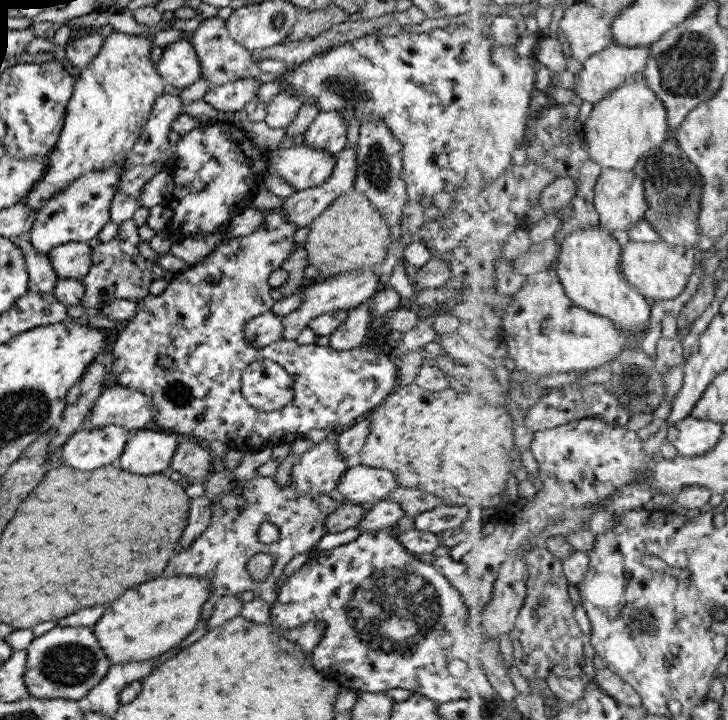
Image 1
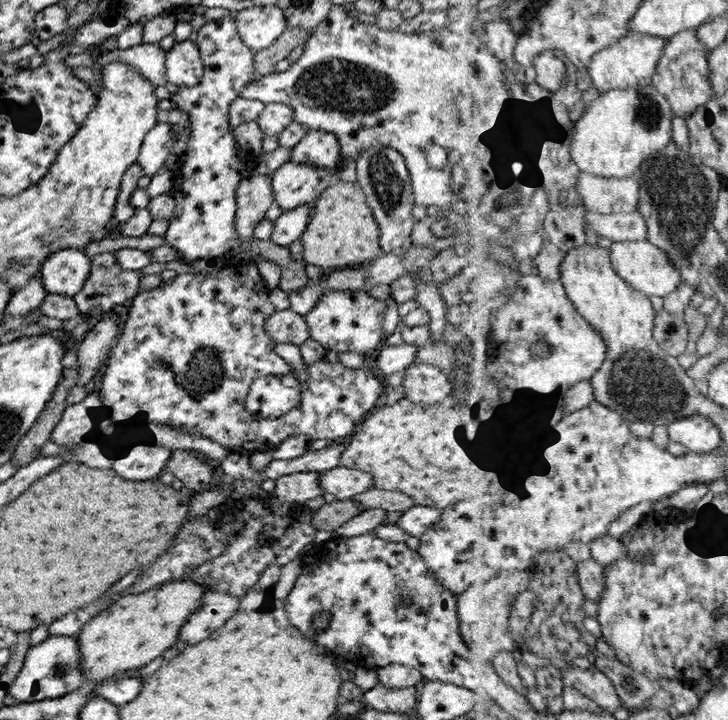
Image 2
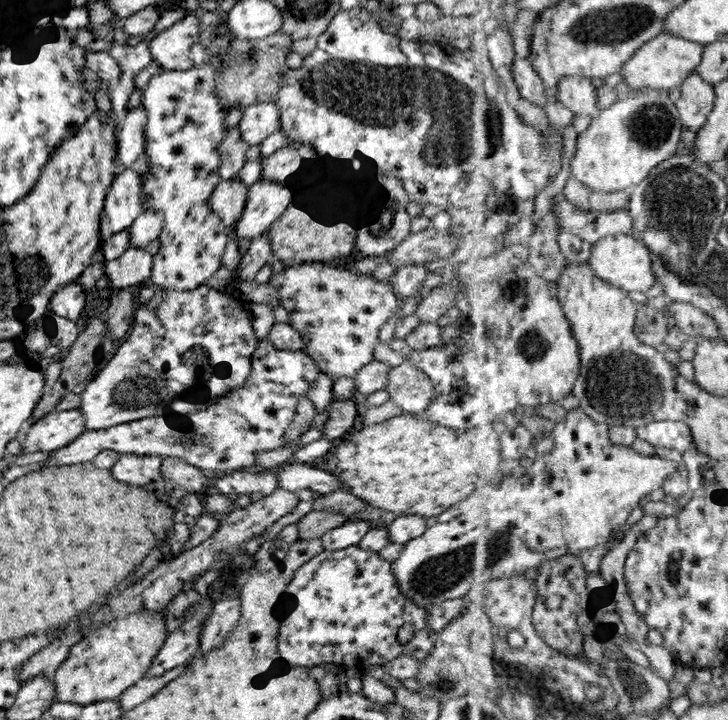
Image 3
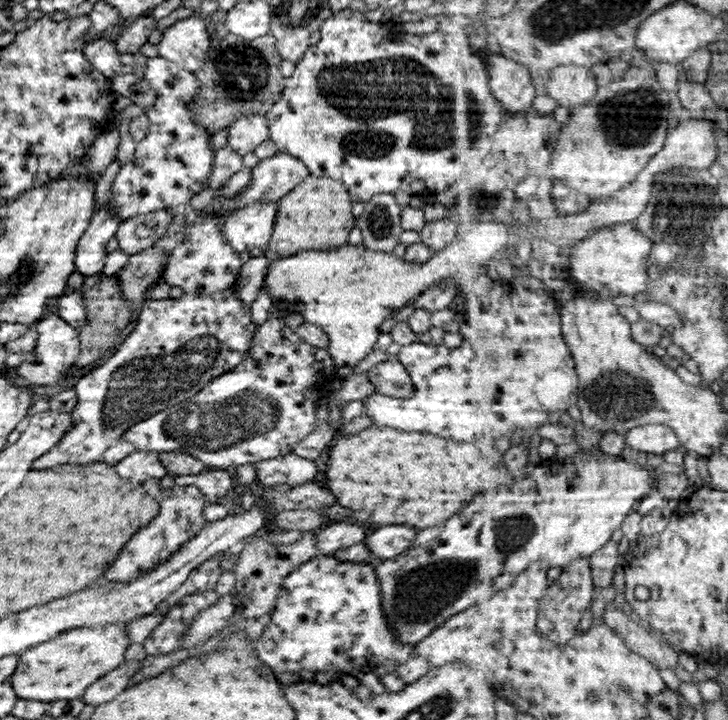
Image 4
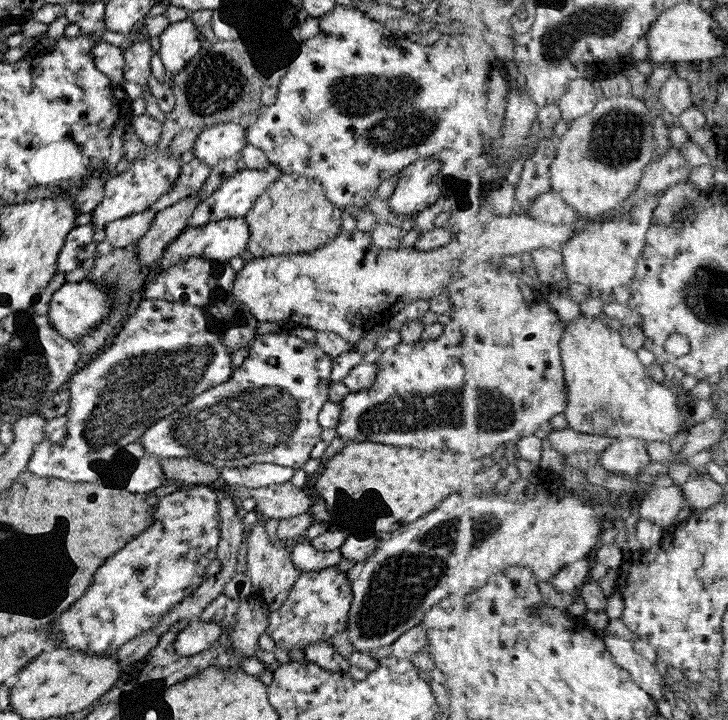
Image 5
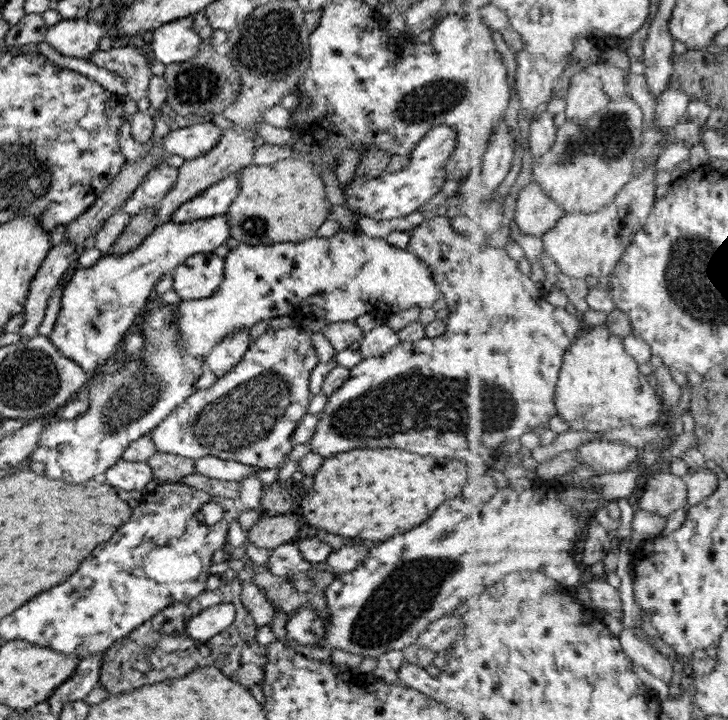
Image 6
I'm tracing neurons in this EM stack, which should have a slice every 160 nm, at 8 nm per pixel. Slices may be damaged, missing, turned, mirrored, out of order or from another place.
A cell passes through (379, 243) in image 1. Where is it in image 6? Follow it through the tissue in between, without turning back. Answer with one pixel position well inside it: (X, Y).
(285, 202)

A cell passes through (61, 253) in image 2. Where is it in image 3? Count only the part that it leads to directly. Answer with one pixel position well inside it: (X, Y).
(70, 300)

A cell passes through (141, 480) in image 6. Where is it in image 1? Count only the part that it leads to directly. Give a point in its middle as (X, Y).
(149, 451)

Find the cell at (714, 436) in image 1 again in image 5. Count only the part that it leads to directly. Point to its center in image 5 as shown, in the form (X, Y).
(628, 456)

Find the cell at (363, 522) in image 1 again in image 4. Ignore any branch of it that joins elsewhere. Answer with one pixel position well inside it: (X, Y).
(341, 535)

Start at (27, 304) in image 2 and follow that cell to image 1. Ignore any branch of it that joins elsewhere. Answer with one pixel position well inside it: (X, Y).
(41, 275)

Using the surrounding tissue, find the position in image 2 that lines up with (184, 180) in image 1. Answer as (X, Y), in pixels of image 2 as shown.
(192, 183)

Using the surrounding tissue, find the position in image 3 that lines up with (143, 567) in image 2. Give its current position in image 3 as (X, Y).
(143, 576)

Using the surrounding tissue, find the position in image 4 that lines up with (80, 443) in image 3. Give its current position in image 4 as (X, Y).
(88, 440)

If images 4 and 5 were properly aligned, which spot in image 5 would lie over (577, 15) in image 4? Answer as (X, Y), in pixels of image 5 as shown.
(579, 29)

